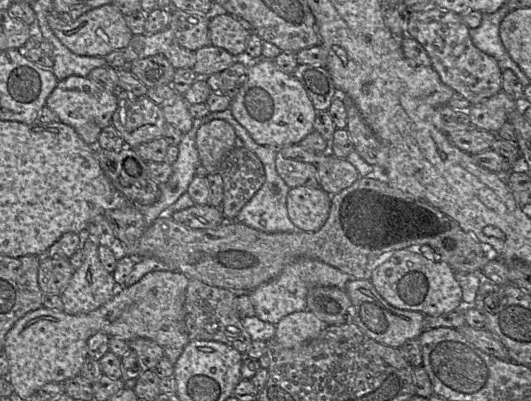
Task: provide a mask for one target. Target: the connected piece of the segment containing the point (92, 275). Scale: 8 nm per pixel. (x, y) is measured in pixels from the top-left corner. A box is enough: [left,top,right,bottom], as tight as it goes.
[62,237,118,315]

